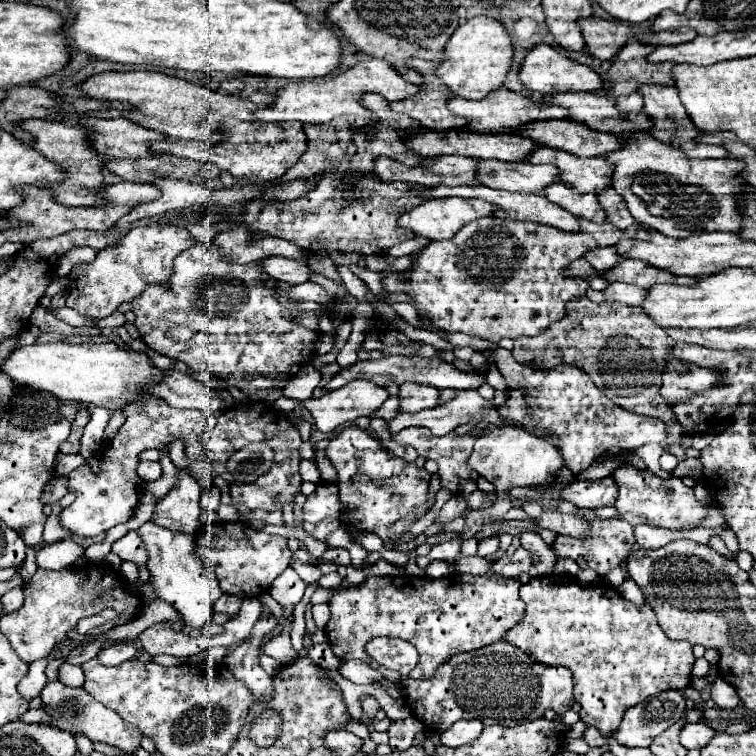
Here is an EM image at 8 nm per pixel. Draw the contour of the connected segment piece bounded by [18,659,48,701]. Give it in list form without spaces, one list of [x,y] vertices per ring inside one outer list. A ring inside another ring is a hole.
[[[48,659],[30,663],[30,671],[28,671],[26,679],[22,679],[20,685],[18,685],[18,689],[20,689],[22,697],[26,697],[26,701],[30,701],[32,697],[36,697],[36,695],[44,689],[44,685],[46,685],[46,681],[48,681],[46,675],[44,675],[46,665],[48,665]]]

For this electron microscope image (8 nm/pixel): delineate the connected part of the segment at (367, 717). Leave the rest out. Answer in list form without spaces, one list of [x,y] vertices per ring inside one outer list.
[[[360,695],[360,705],[364,707],[364,717],[362,717],[362,721],[372,721],[374,715],[378,713],[378,709],[380,709],[378,701],[376,701],[374,697],[370,697],[370,695]]]

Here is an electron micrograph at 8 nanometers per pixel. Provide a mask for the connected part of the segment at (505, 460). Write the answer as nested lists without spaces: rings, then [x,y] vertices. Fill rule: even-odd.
[[[496,427],[490,433],[480,435],[468,463],[478,475],[486,477],[496,487],[494,493],[498,497],[508,497],[512,487],[550,487],[556,483],[556,475],[564,467],[562,455],[550,441],[526,433],[524,429],[510,427]]]

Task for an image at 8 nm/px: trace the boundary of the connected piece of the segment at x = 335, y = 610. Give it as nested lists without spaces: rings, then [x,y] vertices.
[[[452,573],[442,579],[428,577],[374,577],[368,575],[360,585],[336,593],[328,605],[332,617],[326,635],[332,651],[342,661],[370,661],[366,643],[374,637],[400,637],[412,643],[420,653],[420,663],[410,671],[410,679],[430,679],[438,665],[452,655],[476,651],[502,641],[508,629],[522,621],[524,605],[518,597],[520,579],[508,579],[496,573],[466,575]]]

